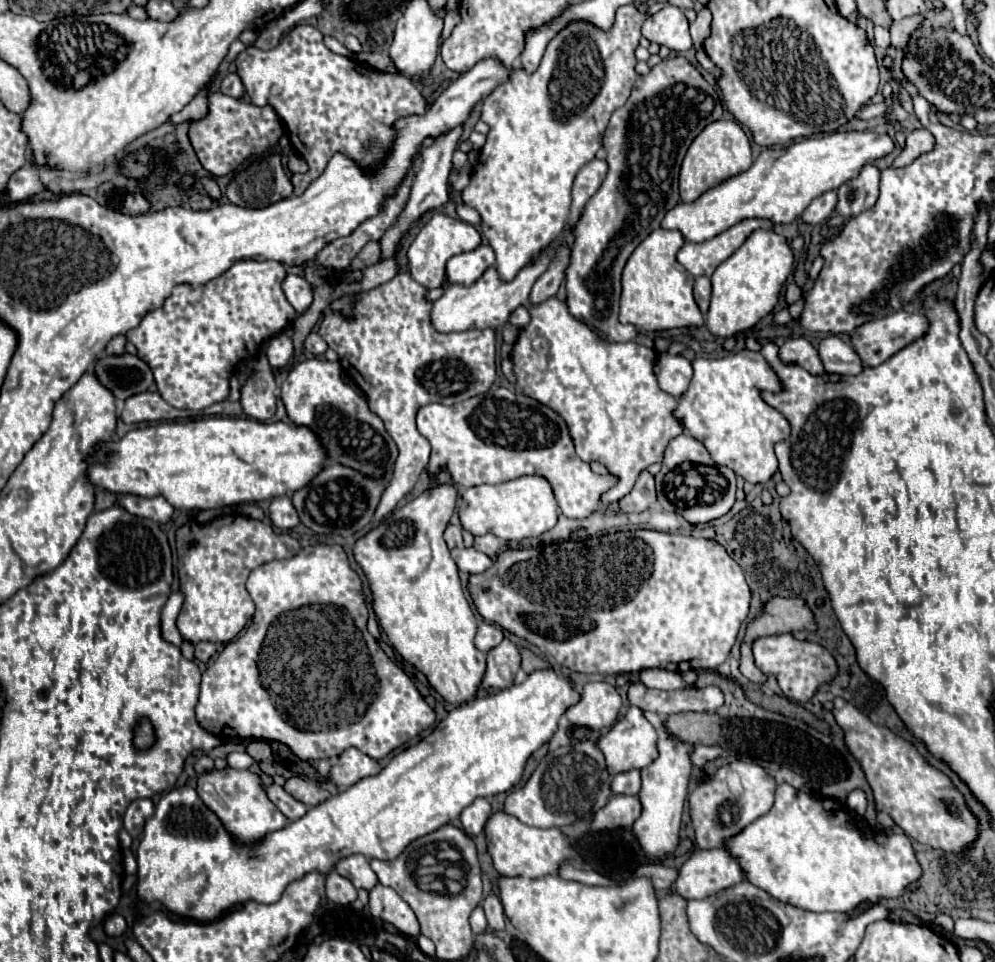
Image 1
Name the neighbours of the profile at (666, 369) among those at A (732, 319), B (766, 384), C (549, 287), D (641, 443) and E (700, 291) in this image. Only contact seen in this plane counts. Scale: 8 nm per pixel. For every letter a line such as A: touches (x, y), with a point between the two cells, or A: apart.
A: apart
B: touches (689, 381)
C: apart
D: touches (664, 390)
E: apart

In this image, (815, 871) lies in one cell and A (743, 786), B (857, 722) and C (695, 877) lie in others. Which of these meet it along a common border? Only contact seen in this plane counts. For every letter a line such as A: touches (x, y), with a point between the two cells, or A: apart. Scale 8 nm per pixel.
A: touches (753, 820)
B: touches (906, 834)
C: touches (736, 861)

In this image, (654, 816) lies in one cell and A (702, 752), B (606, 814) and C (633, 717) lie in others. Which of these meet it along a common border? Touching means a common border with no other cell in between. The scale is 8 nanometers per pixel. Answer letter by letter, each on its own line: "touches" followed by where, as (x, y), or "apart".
A: touches (690, 760)
B: touches (639, 813)
C: touches (657, 752)

